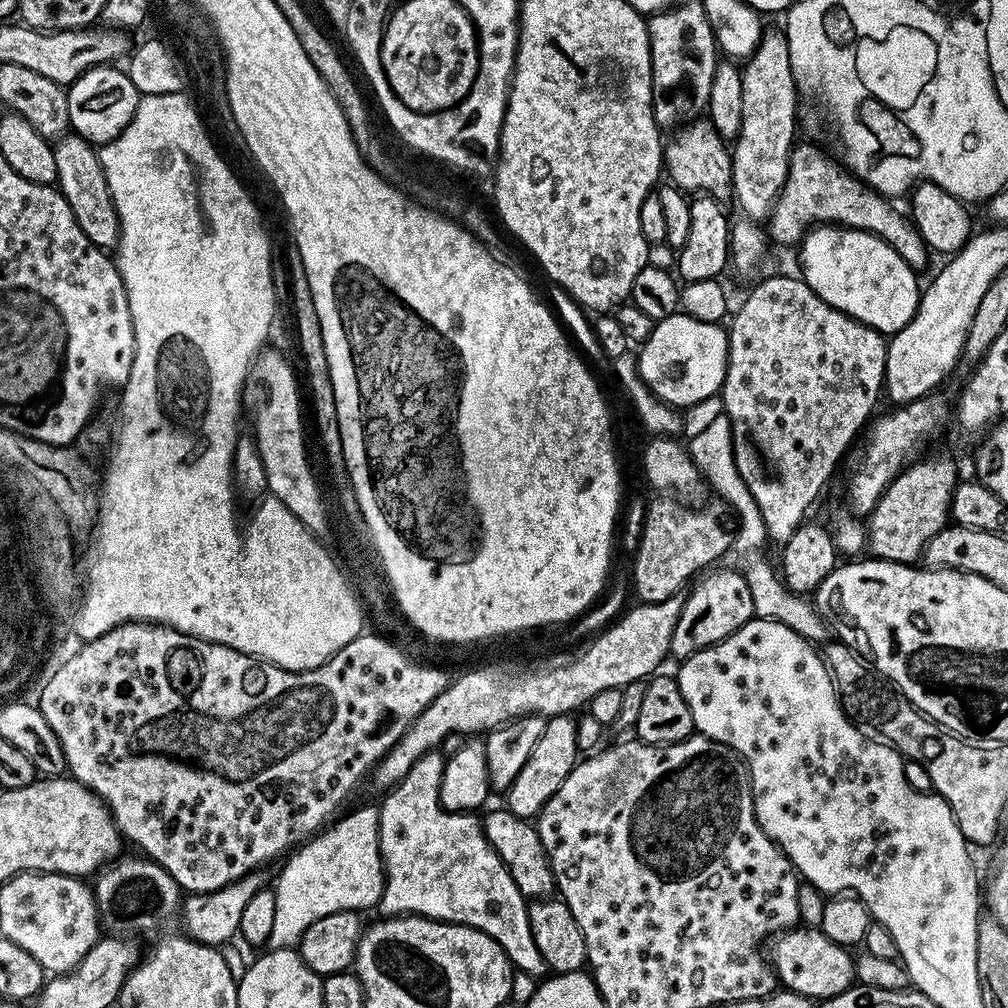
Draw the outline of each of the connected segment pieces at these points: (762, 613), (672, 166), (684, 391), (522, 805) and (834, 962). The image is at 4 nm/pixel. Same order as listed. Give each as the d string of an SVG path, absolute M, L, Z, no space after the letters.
M722 415L709 428L702 430L702 434L691 437L687 451L693 463L699 468L699 474L710 488L713 488L722 499L728 500L727 507L734 513L738 521L735 531L736 542L734 556L740 559L746 582L750 586L750 598L754 598L754 616L758 620L777 620L782 626L790 626L794 634L813 642L824 642L829 639L830 625L819 612L813 601L803 595L791 592L785 586L782 576L770 561L764 557L764 544L769 543L766 522L762 518L762 510L758 510L758 502L754 502L754 494L746 486L742 474L736 465L736 449L732 443L732 422Z
M697 118L675 129L672 141L664 144L664 168L675 187L688 194L703 194L724 202L732 196L732 154L711 120Z
M683 314L668 316L653 323L650 338L645 344L639 345L638 361L640 377L653 395L677 410L686 410L691 404L717 395L723 389L728 365L728 334L720 324L702 322Z
M571 715L553 716L547 721L542 730L542 738L534 742L534 750L530 750L530 758L526 758L526 766L518 770L518 778L508 788L506 807L516 816L535 818L540 815L542 806L566 782L566 774L578 763L576 751L576 720Z
M797 926L771 941L770 963L776 970L779 983L789 992L797 992L819 1002L842 994L853 987L856 980L856 962L847 947L826 938L819 928Z

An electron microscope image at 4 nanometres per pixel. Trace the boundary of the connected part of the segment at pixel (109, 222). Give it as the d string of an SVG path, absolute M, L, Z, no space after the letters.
M65 134L55 141L52 153L54 163L58 165L58 190L66 198L82 234L86 234L97 248L115 249L120 243L120 219L106 182L106 170L102 170L99 151L80 136Z

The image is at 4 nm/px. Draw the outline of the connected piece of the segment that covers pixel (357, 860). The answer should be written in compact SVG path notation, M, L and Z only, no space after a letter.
M379 807L356 808L349 816L343 816L341 815L331 826L325 827L307 842L299 845L283 861L284 869L281 870L280 877L274 884L276 893L274 926L271 927L267 942L269 949L299 945L304 931L314 922L318 922L318 918L326 918L326 914L354 912L365 910L364 908L375 909L379 905L384 894L384 862L380 858Z

